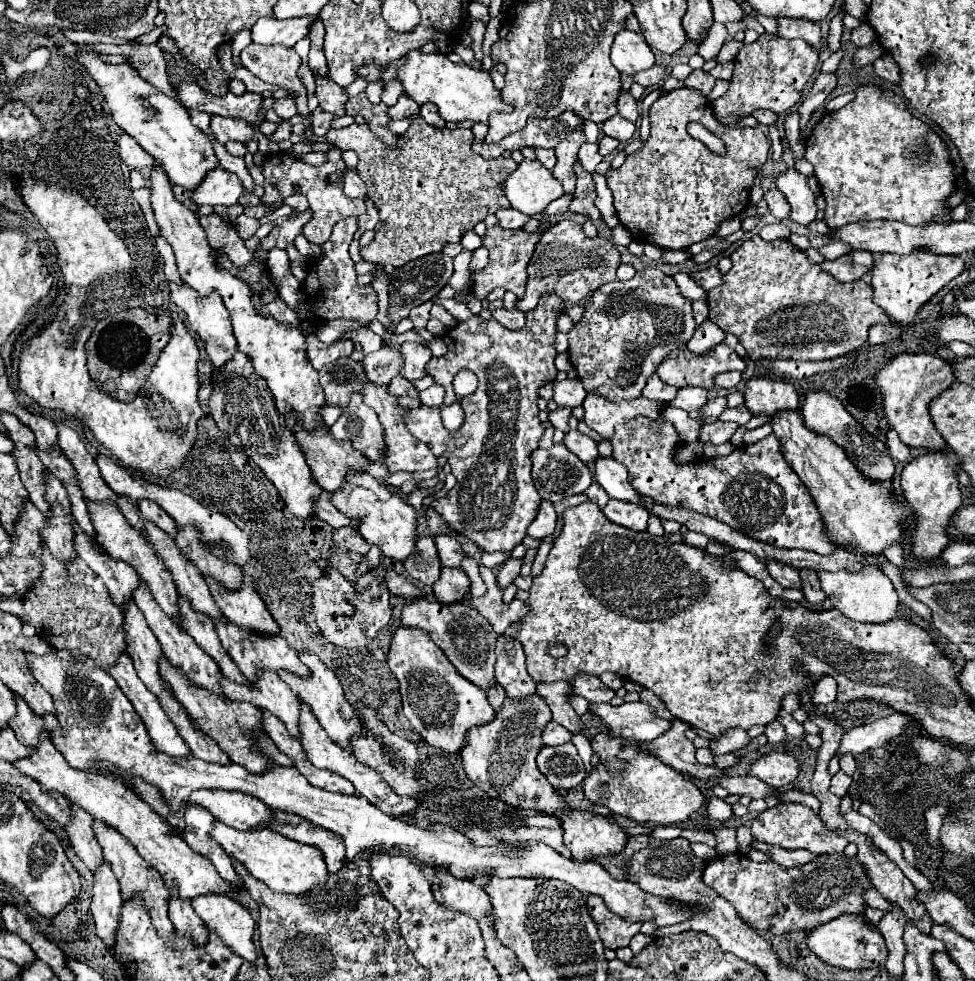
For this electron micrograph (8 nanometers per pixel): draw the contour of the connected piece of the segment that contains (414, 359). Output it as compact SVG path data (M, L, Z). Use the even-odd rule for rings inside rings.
M403 343L399 347L399 353L403 355L403 367L401 367L401 377L413 381L425 377L425 365L431 359L431 351L423 343Z

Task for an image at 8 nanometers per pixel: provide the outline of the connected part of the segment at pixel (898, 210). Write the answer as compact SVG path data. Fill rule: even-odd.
M861 85L857 97L845 107L825 113L815 125L809 139L805 139L805 159L815 167L815 177L827 201L825 221L837 229L855 221L893 219L909 225L929 223L935 215L945 213L945 201L955 189L951 155L937 133L923 121L913 117L903 97L891 89L881 91L873 85Z

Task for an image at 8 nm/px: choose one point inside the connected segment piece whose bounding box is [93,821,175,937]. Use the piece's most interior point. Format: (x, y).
(135, 877)

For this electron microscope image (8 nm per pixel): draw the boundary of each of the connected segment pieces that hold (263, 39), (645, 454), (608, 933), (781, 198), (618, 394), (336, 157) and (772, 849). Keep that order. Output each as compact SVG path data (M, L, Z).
M295 17L295 19L261 19L253 25L251 37L261 45L285 45L293 47L301 37L309 35L309 29L317 17Z
M635 417L633 421L617 425L611 445L613 459L627 467L629 483L641 495L653 497L665 505L693 509L779 549L805 549L819 555L831 555L837 549L825 533L825 523L811 493L785 463L773 433L755 445L741 445L727 457L697 457L677 465L673 457L679 437L673 423L663 421L661 417Z
M589 895L585 903L587 903L587 909L589 909L589 915L597 923L599 937L601 937L601 941L603 941L603 945L607 949L617 951L621 947L627 947L631 937L639 933L641 925L623 921L615 913L609 913L609 909L605 909L605 903L601 903L599 897L591 897Z
M769 189L769 191L765 191L763 199L767 201L767 205L769 205L769 213L771 213L773 217L777 217L777 219L785 219L785 217L789 217L791 205L789 205L789 201L785 199L785 195L783 195L779 189Z
M647 267L637 271L629 281L609 281L601 285L585 303L583 319L569 331L569 359L589 393L599 393L609 401L617 403L621 399L641 397L641 389L647 377L657 371L657 363L673 349L685 345L695 331L695 319L691 313L691 301L681 295L673 277L665 275L661 269Z
M329 147L329 151L325 153L325 163L321 167L309 165L305 161L301 161L295 155L289 153L275 153L265 157L263 163L263 175L265 175L265 195L261 197L263 205L273 205L275 201L281 201L289 195L305 195L309 201L309 209L311 209L311 219L307 221L307 225L303 227L303 235L309 243L317 243L323 245L329 237L333 227L347 217L359 217L365 213L365 203L361 199L349 199L343 193L343 173L345 173L345 161L341 157L341 149L339 147Z
M757 839L751 841L751 847L757 849L757 851L767 853L771 857L771 861L779 863L781 867L797 867L797 865L809 863L813 857L817 857L817 855L809 853L809 851L791 851L791 849L783 849L779 845L765 845L765 843L757 841Z

